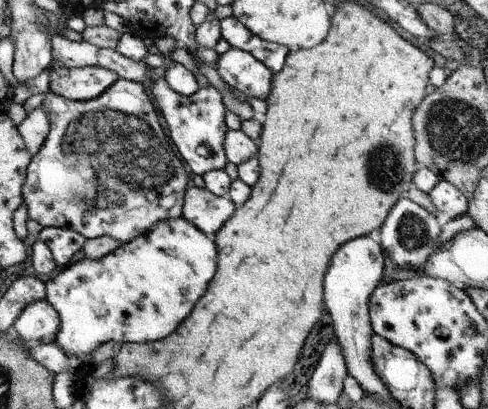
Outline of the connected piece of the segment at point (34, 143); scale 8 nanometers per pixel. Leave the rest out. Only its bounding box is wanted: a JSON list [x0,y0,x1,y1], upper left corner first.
[16,105,49,156]

